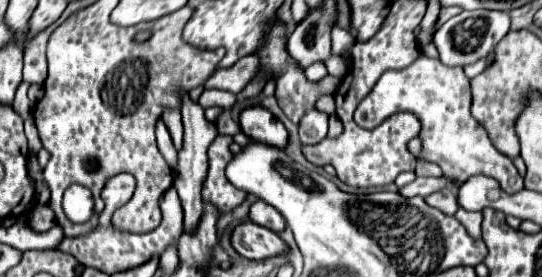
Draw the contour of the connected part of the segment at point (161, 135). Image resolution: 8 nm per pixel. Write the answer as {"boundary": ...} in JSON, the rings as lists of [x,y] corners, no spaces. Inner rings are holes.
{"boundary":[[[162,120],[156,126],[156,138],[158,138],[158,150],[160,150],[160,154],[170,164],[170,168],[176,168],[176,156],[178,156],[178,152],[174,148],[172,138],[170,138],[170,134],[168,134],[168,130],[166,130],[166,126],[164,126]]]}

